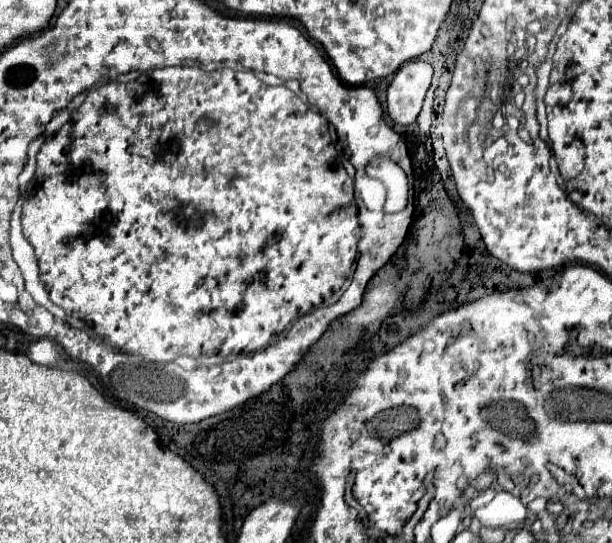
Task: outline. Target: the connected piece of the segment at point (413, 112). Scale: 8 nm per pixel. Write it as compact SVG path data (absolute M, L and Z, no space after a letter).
M423 57L411 59L399 67L387 89L387 113L395 123L409 125L417 119L431 77L433 67Z

